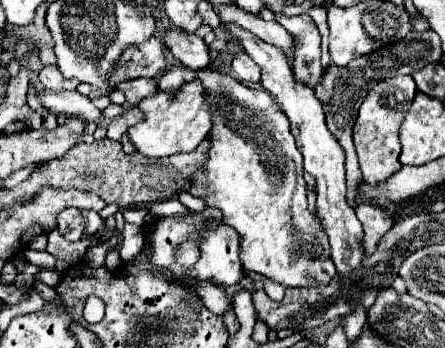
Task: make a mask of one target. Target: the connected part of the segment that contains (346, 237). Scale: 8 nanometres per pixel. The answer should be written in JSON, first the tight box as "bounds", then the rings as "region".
{"bounds":[226,23,362,275],"region":[[[228,23],[226,29],[232,33],[234,41],[258,63],[262,69],[262,87],[270,91],[274,101],[280,105],[284,115],[290,119],[290,133],[296,139],[296,147],[304,155],[304,171],[308,171],[316,179],[316,191],[318,191],[318,217],[324,223],[324,229],[330,237],[330,257],[336,265],[336,271],[340,275],[348,275],[352,269],[360,267],[362,263],[362,223],[358,221],[354,209],[346,201],[346,173],[344,173],[344,151],[340,143],[334,139],[330,129],[326,127],[326,117],[322,111],[322,103],[316,99],[314,89],[294,81],[294,75],[290,71],[290,65],[282,51],[278,47],[270,47],[270,43],[262,43],[256,35],[250,35],[250,31]]]}

